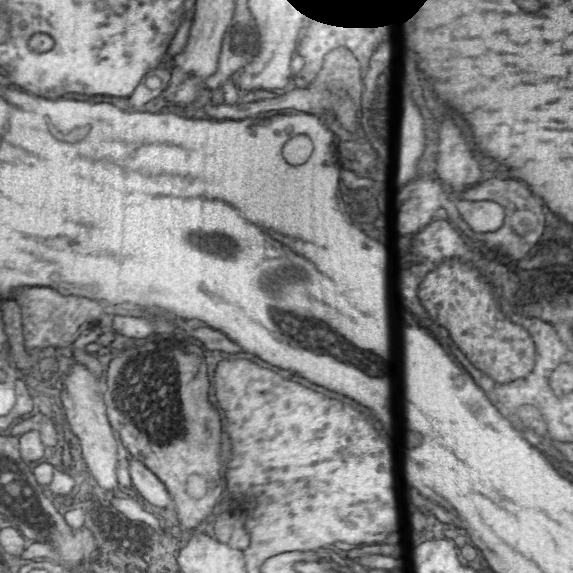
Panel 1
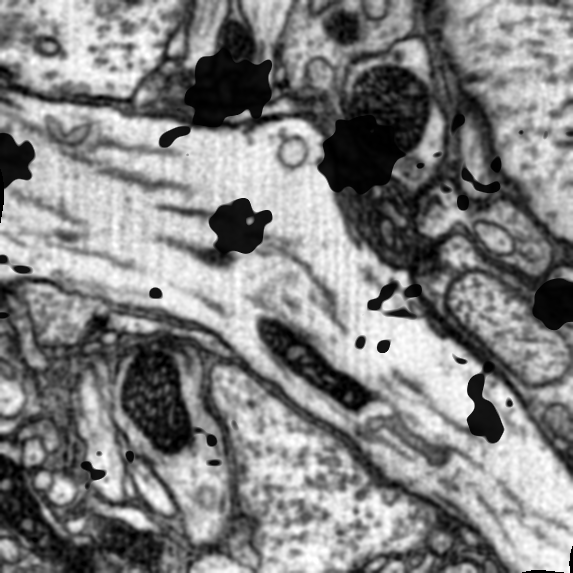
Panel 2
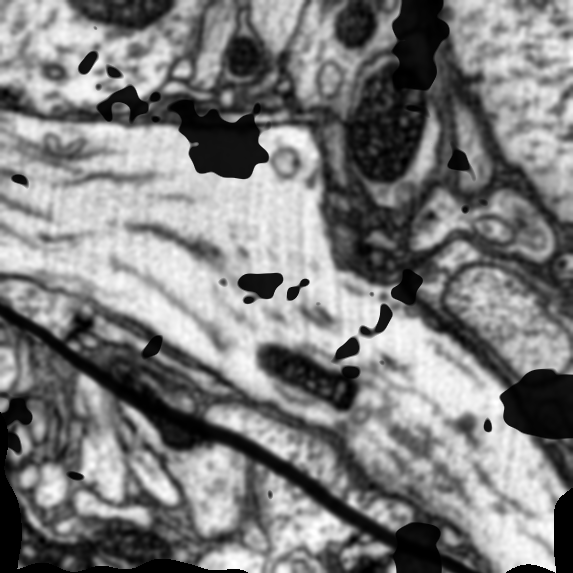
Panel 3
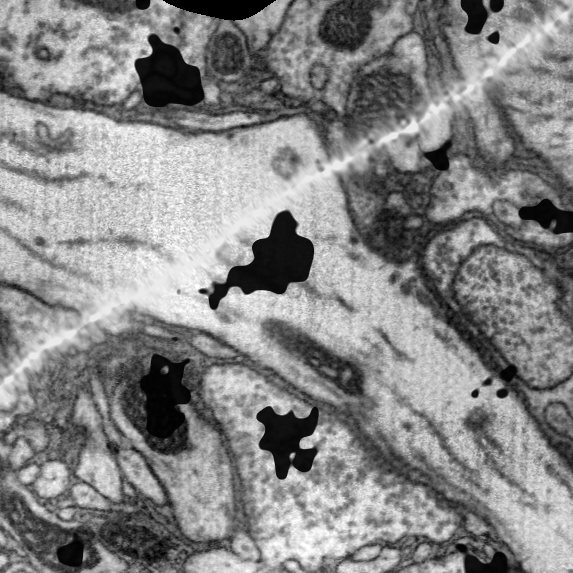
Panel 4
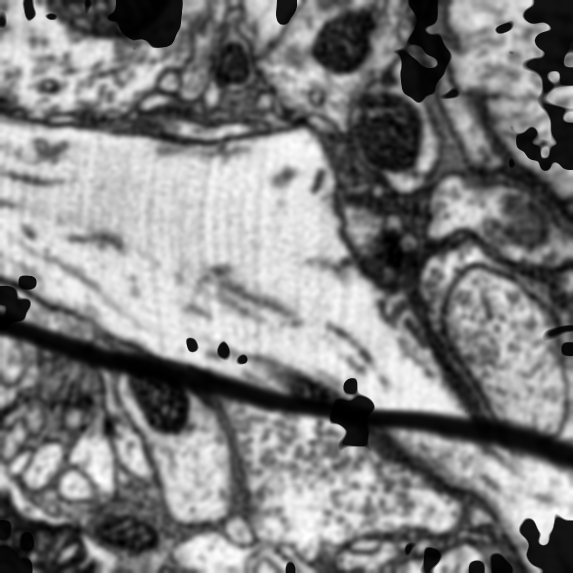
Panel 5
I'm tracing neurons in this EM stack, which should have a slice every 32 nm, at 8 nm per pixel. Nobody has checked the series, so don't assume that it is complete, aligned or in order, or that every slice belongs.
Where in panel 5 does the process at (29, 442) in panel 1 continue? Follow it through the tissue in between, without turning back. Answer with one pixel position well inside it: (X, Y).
(17, 437)

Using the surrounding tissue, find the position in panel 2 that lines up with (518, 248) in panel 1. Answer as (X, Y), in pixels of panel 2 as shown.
(532, 271)

